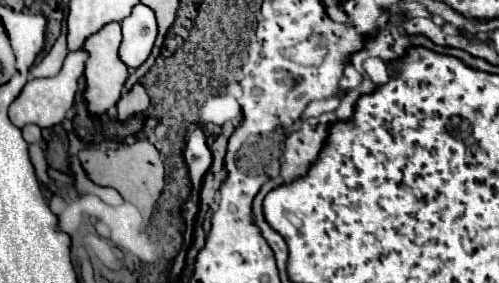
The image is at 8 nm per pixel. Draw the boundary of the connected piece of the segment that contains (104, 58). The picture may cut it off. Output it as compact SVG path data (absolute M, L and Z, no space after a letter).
M108 23L106 27L102 27L98 33L90 35L84 43L84 49L90 53L88 61L86 61L86 69L84 69L84 77L86 77L86 89L82 93L86 105L88 105L88 113L90 117L100 117L104 115L108 109L112 109L124 89L124 83L128 79L128 67L120 61L118 57L118 47L122 41L122 33L120 33L120 23Z

